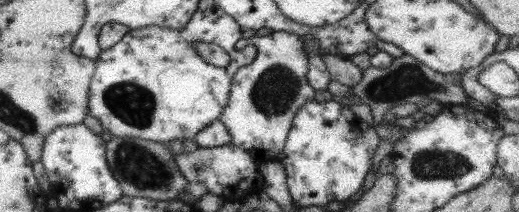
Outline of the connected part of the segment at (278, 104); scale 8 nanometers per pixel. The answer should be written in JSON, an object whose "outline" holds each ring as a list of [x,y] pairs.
{"outline":[[[273,31],[269,36],[241,38],[235,49],[242,50],[248,45],[255,46],[257,54],[252,62],[237,69],[229,102],[218,120],[227,127],[232,143],[249,152],[260,164],[277,160],[297,110],[314,100],[316,90],[308,83],[308,56],[296,34]]]}

